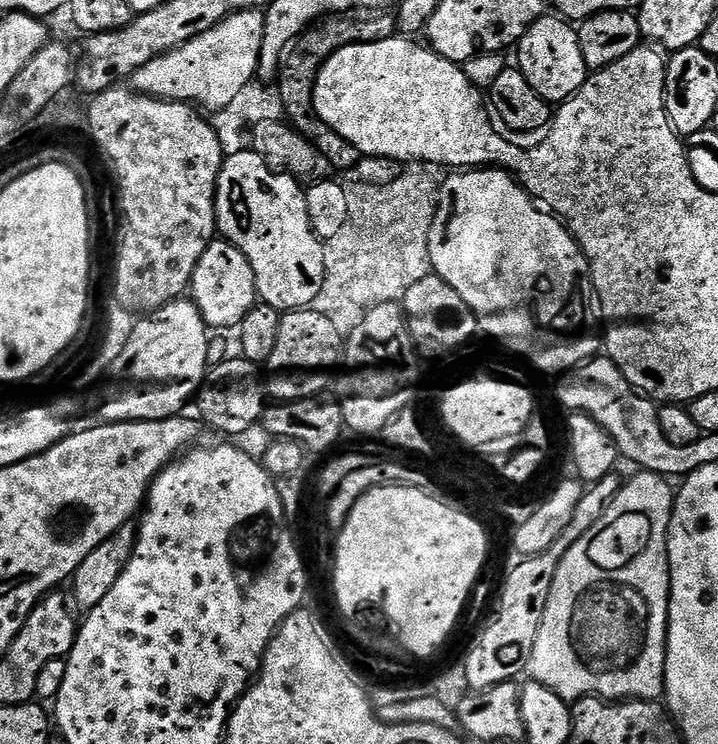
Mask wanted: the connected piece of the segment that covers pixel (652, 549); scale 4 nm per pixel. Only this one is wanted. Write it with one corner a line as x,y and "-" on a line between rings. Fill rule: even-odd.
640,470
633,480
625,479
620,486
620,492
610,502
606,514
570,546
558,566
554,576
554,586
542,614
542,626
538,630
538,638
534,642
534,650
530,654
530,662
526,669
527,675
533,681
561,696
563,700
575,702
584,700
588,696
598,696
609,702
623,702
626,700
646,700
656,702
664,696
664,667
668,653
668,595
670,594
670,570
668,568
668,527
672,521
672,505
674,503
674,488
669,481
655,472

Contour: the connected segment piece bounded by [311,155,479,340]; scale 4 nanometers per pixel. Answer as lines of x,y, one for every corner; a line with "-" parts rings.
410,156
384,158
388,164
400,168
384,184
360,180
355,165
341,169
338,174
349,213
341,233
323,241
323,289
318,292
311,311
329,318
342,340
358,328
374,306
397,301
410,286
433,275
429,236
438,211
443,208
444,190
454,179
479,175
473,165
423,161

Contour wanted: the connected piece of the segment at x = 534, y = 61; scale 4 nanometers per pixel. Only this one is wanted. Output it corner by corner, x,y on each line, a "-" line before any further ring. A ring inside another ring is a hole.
545,14
535,20
530,30
520,39
518,51
518,67
526,82
530,82
533,90
553,106
563,104
588,81
590,70
586,66
586,58
582,58
580,33
559,15

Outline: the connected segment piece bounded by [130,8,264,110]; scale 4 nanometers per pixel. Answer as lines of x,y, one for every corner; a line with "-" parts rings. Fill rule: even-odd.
261,9
234,12
210,30
190,38
190,42
146,62
146,66
130,77
131,87
158,100
195,102
205,104
211,110
222,109
241,93
244,86
257,79
263,37
264,12

